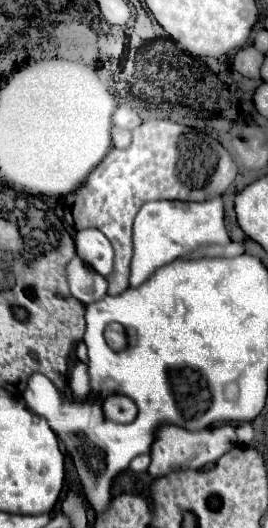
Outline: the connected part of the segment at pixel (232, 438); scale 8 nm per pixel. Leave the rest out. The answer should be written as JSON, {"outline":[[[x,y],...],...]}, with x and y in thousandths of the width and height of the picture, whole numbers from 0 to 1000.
{"outline":[[[832,803],[832,807],[810,807],[802,814],[743,814],[743,818],[705,818],[668,807],[608,807],[593,811],[586,833],[563,848],[563,883],[549,894],[571,905],[601,905],[638,890],[757,886],[787,875],[810,875],[877,841],[884,841],[884,826],[877,826],[877,807],[862,803]]]}

